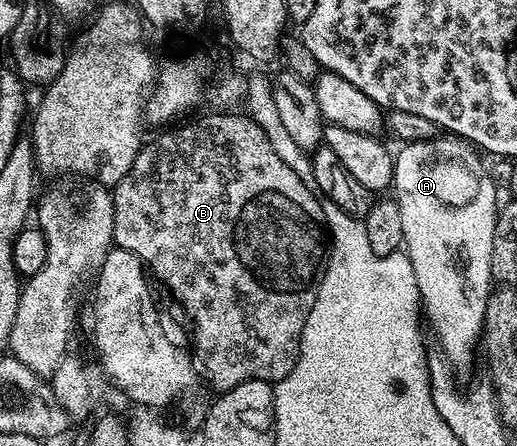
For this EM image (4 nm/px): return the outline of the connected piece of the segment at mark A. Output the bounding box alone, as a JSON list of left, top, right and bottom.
[392,140,498,366]

